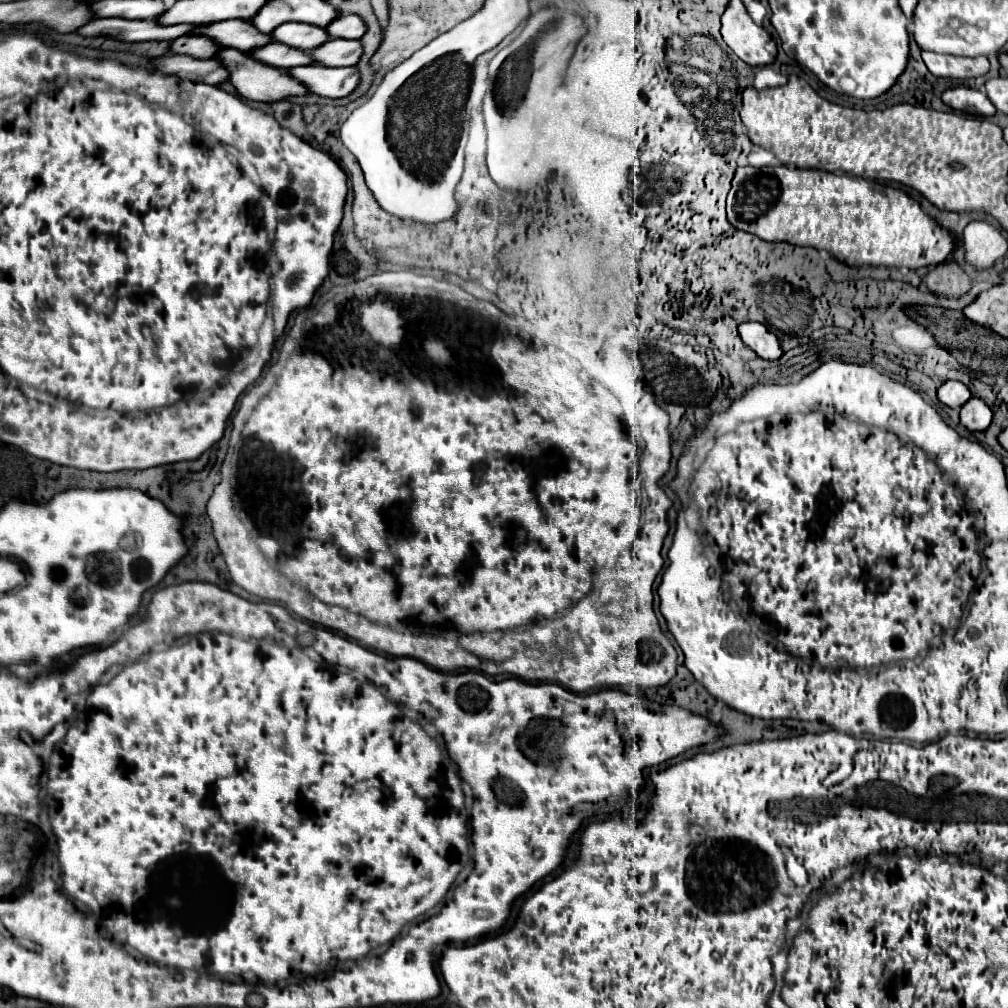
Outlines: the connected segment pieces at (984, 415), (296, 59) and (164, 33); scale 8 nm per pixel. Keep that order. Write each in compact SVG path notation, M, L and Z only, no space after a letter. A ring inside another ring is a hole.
M972 396L962 408L960 408L960 424L964 424L968 430L986 430L992 422L992 410L976 396Z
M268 42L268 44L260 46L260 48L256 48L254 52L250 50L250 54L258 62L268 60L268 64L272 64L272 66L276 66L280 70L312 64L312 58L310 58L308 52L302 52L298 48L288 48L286 44L280 44L280 42Z
M94 18L88 26L82 26L76 34L80 36L106 36L124 42L146 42L146 40L174 40L186 36L194 26L160 26L156 20L126 20L126 18Z

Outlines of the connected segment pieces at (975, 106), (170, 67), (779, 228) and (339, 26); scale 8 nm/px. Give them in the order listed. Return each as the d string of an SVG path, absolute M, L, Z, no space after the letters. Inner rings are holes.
M968 86L948 88L942 94L942 100L950 108L962 110L962 112L968 112L968 114L980 114L980 116L994 116L996 114L996 108L988 100L988 96L974 90L974 88L968 88Z
M162 56L154 58L152 64L162 74L174 74L182 80L194 80L204 84L220 84L228 80L228 72L216 58L198 60L192 56Z
M740 166L736 168L732 190L726 202L728 222L744 232L756 234L768 242L788 242L796 246L812 246L828 250L834 258L848 266L888 266L888 268L922 268L948 260L956 248L952 234L928 216L922 206L904 190L870 182L864 178L834 174L824 170L788 168L788 166Z
M340 14L334 18L332 24L326 26L326 32L330 38L354 38L360 40L366 32L366 24L362 22L360 16L344 16Z

